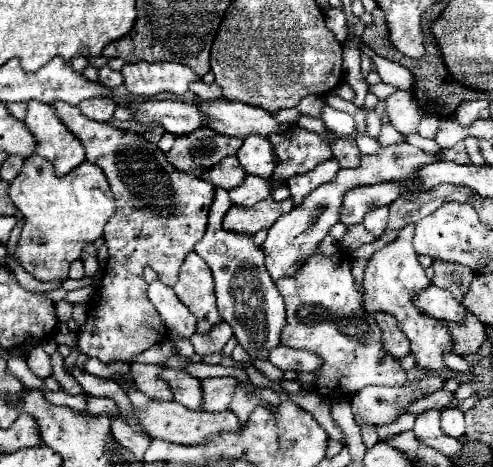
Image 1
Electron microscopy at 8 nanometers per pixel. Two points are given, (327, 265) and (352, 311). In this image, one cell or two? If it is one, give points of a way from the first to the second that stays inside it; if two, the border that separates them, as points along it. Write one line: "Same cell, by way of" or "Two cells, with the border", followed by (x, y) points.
Same cell, by way of (341, 287), (352, 298)

